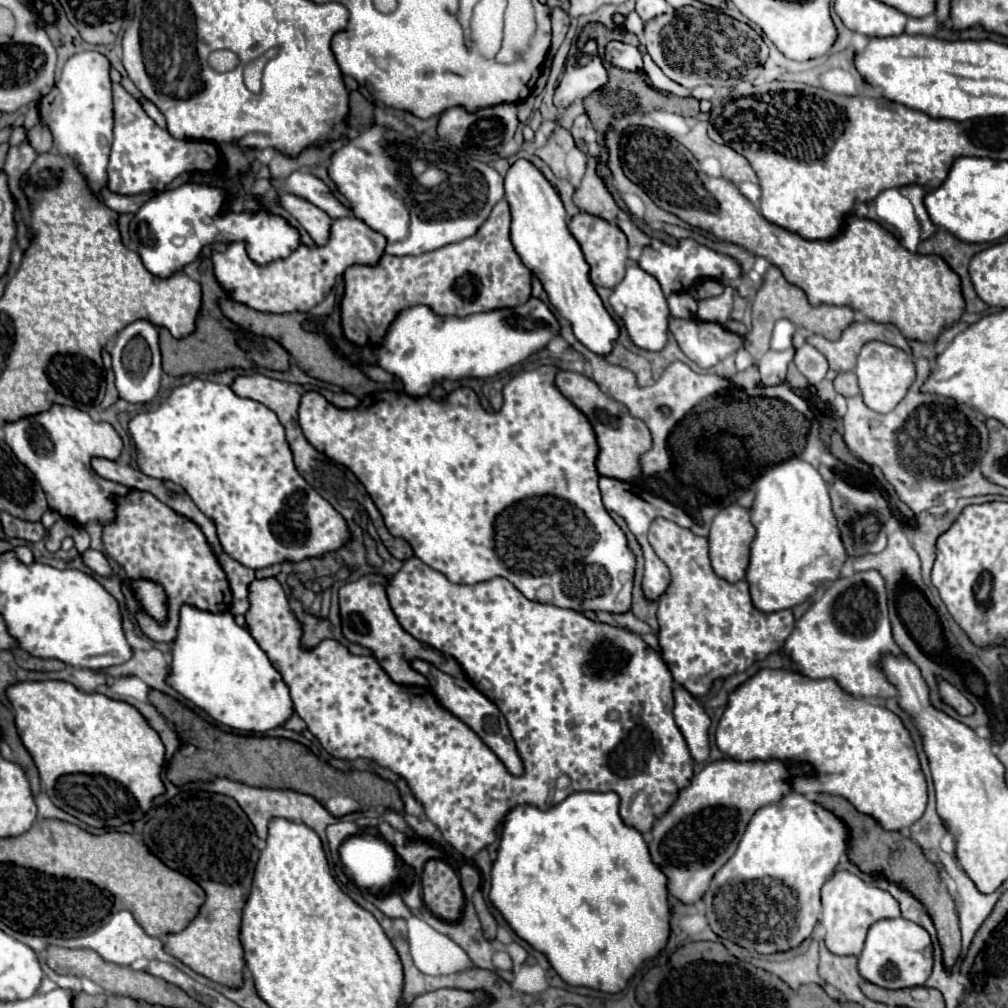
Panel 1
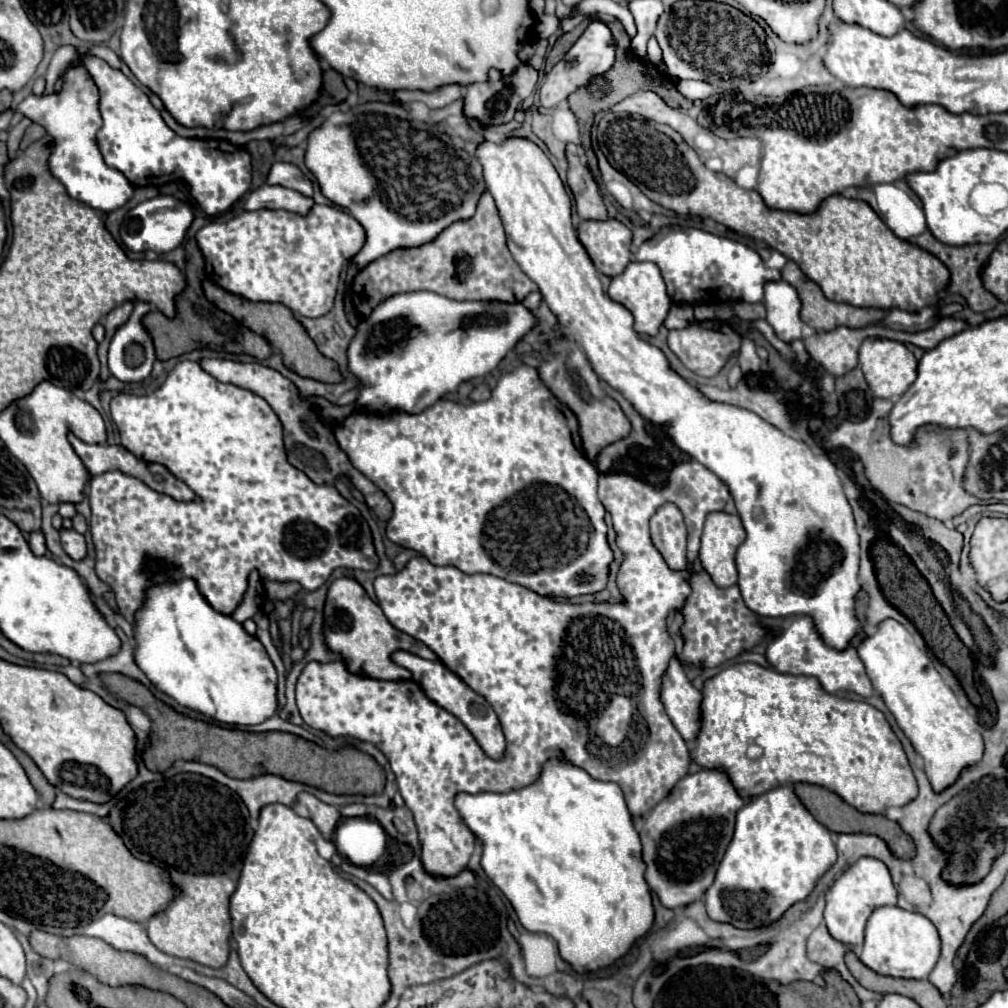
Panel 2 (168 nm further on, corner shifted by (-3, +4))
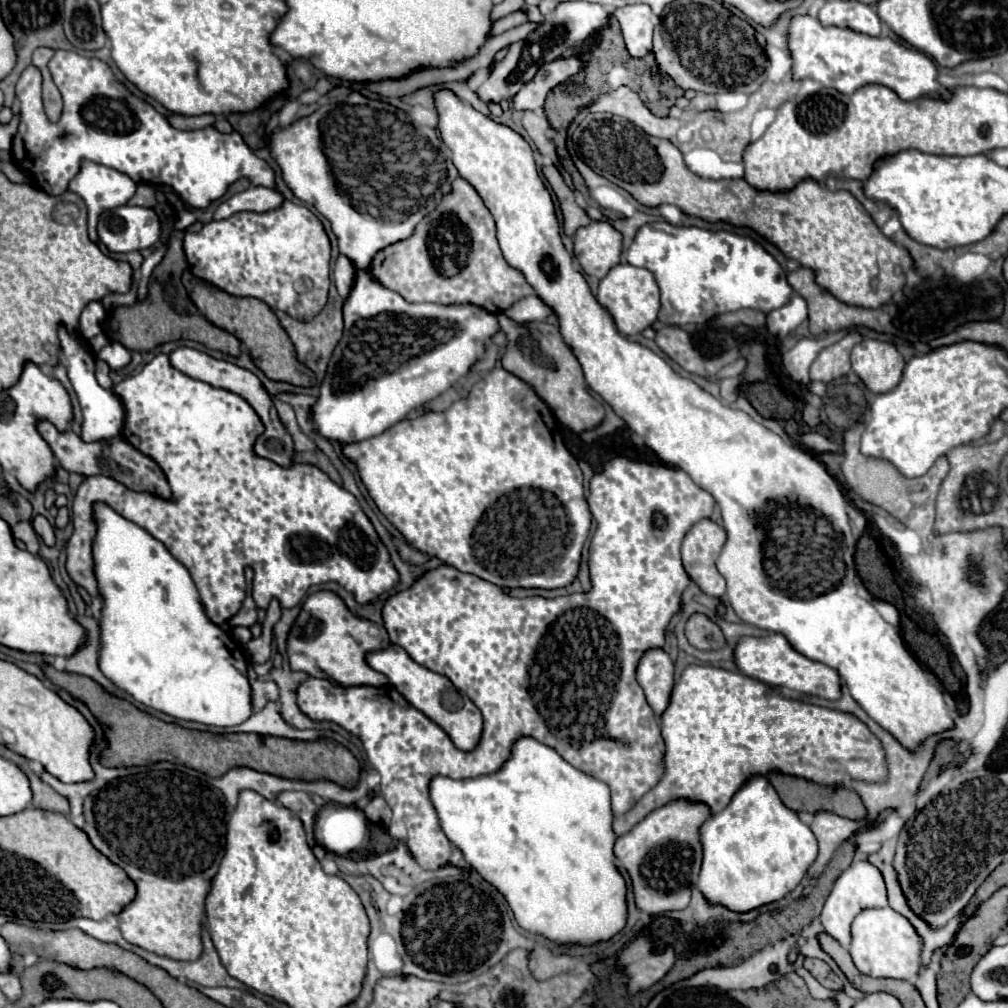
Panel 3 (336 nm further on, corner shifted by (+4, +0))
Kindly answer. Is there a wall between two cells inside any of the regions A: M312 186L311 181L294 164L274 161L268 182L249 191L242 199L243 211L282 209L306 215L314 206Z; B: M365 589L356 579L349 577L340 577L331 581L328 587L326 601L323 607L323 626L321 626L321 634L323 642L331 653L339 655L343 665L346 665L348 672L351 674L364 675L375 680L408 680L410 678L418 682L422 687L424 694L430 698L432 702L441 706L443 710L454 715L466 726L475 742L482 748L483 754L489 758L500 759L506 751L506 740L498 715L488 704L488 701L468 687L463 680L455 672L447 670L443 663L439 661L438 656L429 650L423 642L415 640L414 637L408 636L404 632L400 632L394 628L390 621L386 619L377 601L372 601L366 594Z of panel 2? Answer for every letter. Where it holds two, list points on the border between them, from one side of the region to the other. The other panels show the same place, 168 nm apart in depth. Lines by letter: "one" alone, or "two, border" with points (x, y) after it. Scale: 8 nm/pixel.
A: two, border (267, 182), (290, 187), (310, 197)
B: two, border (438, 661), (403, 649), (396, 650), (390, 656), (391, 659), (404, 667), (411, 677)

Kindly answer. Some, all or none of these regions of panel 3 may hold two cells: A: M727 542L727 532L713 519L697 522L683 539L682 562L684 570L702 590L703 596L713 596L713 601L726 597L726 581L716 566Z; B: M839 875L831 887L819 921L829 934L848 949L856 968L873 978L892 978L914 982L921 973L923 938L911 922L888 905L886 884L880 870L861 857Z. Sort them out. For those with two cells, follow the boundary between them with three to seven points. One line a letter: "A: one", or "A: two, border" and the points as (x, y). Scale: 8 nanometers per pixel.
A: one
B: two, border (887, 905), (863, 909), (852, 920), (849, 948)

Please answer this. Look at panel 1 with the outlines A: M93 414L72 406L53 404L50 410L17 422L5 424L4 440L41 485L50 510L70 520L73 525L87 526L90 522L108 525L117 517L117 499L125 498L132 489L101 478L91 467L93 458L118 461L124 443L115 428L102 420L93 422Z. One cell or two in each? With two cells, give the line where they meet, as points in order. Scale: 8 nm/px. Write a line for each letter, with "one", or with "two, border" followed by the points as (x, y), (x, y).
A: one

